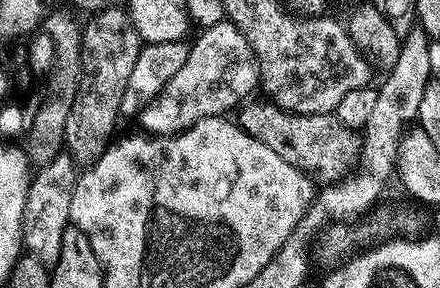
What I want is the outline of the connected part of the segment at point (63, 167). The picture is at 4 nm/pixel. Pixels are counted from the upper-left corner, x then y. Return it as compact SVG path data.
M60 154L53 158L53 162L38 169L29 180L23 211L22 247L48 266L58 264L61 254L61 238L72 223L71 190L75 187L76 179L77 165L71 161L70 156Z

